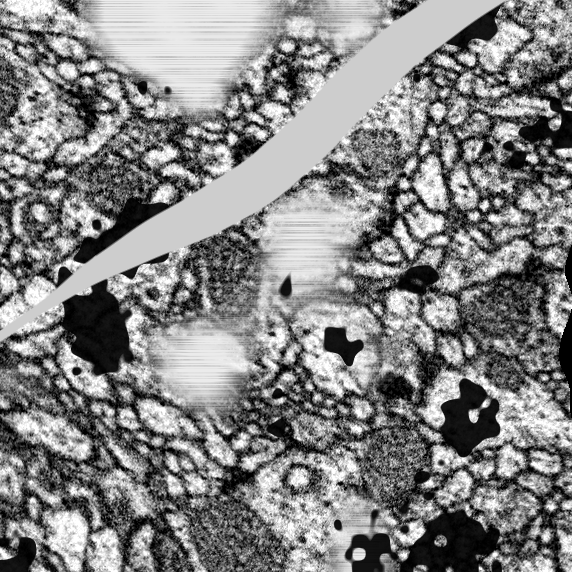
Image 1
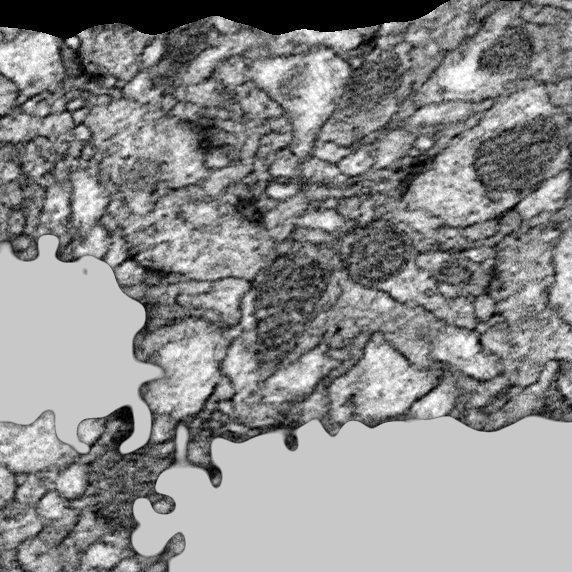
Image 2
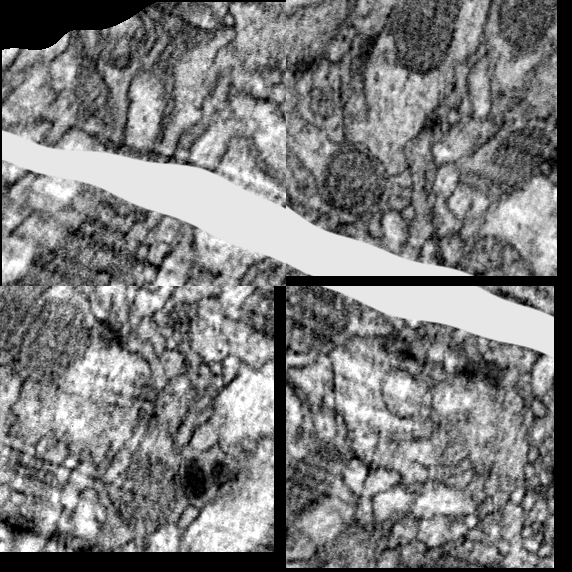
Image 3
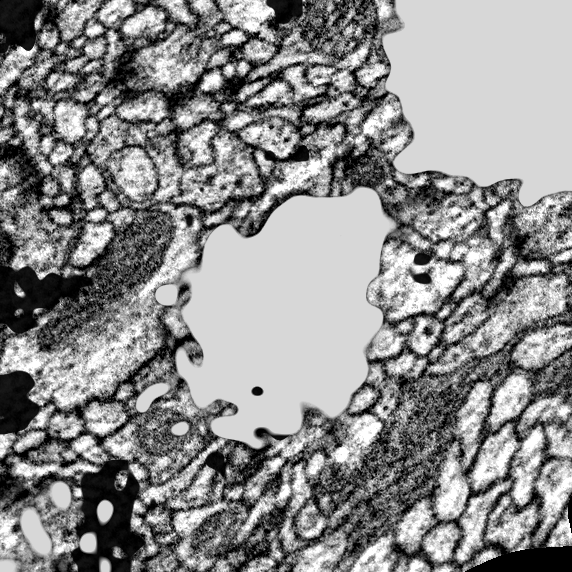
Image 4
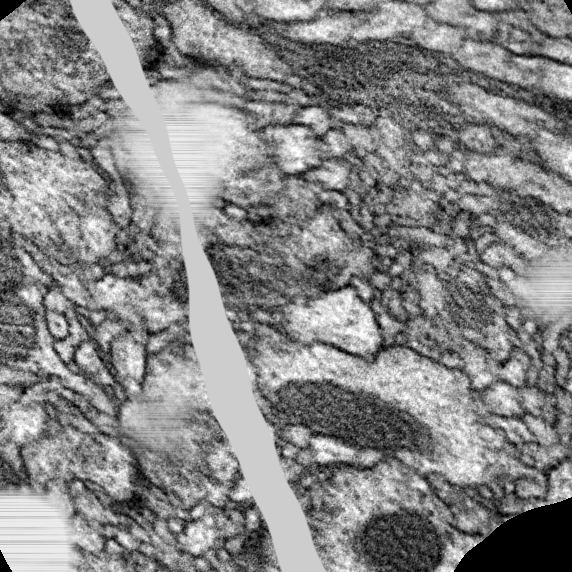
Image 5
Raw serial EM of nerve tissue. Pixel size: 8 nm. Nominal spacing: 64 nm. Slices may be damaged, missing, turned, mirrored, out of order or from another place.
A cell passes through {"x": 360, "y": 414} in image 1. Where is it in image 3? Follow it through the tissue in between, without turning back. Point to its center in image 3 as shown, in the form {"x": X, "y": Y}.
{"x": 202, "y": 438}

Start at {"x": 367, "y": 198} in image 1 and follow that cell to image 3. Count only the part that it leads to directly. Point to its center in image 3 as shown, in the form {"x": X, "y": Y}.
{"x": 358, "y": 368}

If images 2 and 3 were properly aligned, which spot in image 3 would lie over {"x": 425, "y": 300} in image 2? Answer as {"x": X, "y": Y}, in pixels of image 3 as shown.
{"x": 298, "y": 135}

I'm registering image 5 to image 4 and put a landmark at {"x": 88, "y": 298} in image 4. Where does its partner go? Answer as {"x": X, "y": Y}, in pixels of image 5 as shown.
{"x": 386, "y": 431}

